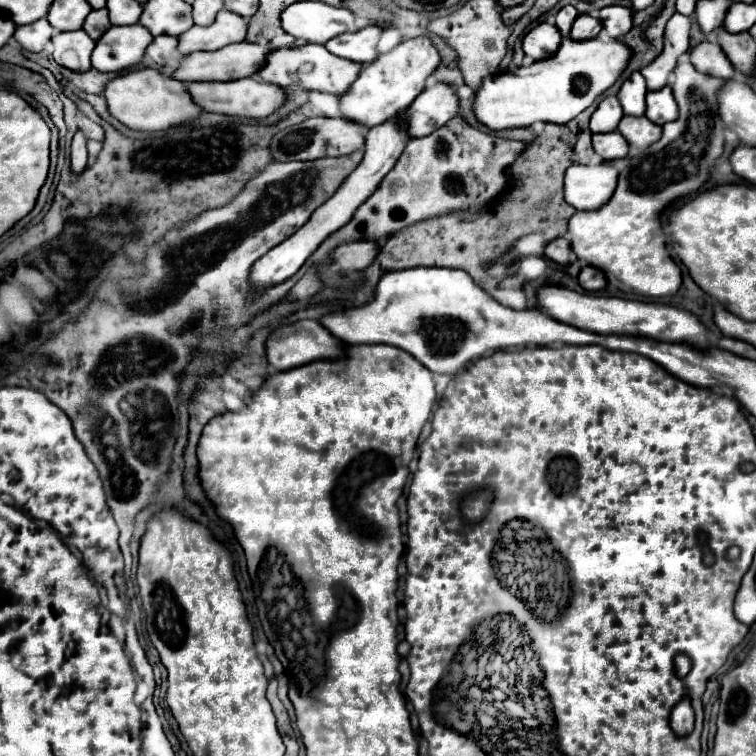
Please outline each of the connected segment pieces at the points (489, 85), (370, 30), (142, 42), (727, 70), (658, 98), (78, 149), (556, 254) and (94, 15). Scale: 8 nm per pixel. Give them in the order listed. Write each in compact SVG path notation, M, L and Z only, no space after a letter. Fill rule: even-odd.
M601 37L587 41L563 39L559 51L529 67L519 67L515 73L489 75L475 93L473 111L481 123L491 129L529 127L533 123L565 125L585 111L603 91L607 91L627 67L627 49L617 39L603 41Z
M367 25L355 33L343 33L333 37L331 41L325 43L327 51L331 51L337 57L351 59L351 61L361 61L361 63L371 63L377 59L377 43L383 33L383 27L379 25Z
M139 23L131 25L131 27L111 27L95 45L93 55L91 55L91 65L103 73L119 73L125 71L133 65L137 65L149 45L149 41L153 39L153 35Z
M703 41L695 49L691 49L691 63L705 75L713 75L719 79L733 79L735 69L723 49L715 41Z
M663 87L659 91L647 93L647 119L655 121L657 125L665 125L669 121L675 121L679 117L679 105L673 97L671 87Z
M77 131L71 145L71 169L75 173L81 173L85 165L87 165L87 139L83 131Z
M555 237L545 245L543 255L559 265L567 265L569 263L569 255L571 255L571 247L569 247L569 239L567 237Z
M107 9L91 11L91 13L87 15L87 19L85 19L85 25L83 25L83 29L87 31L87 35L89 35L91 39L95 39L95 41L97 41L109 27L111 27L111 21L109 21Z

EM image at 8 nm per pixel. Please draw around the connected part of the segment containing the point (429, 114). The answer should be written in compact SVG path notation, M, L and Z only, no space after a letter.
M437 83L425 89L407 109L411 121L411 137L423 137L443 127L459 111L459 97L447 83Z

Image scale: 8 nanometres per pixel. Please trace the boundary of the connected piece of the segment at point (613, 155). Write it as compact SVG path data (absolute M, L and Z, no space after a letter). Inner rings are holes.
M619 131L595 133L593 135L593 145L595 145L595 153L605 161L621 159L621 157L627 155L627 149L629 149L629 143L621 137Z

